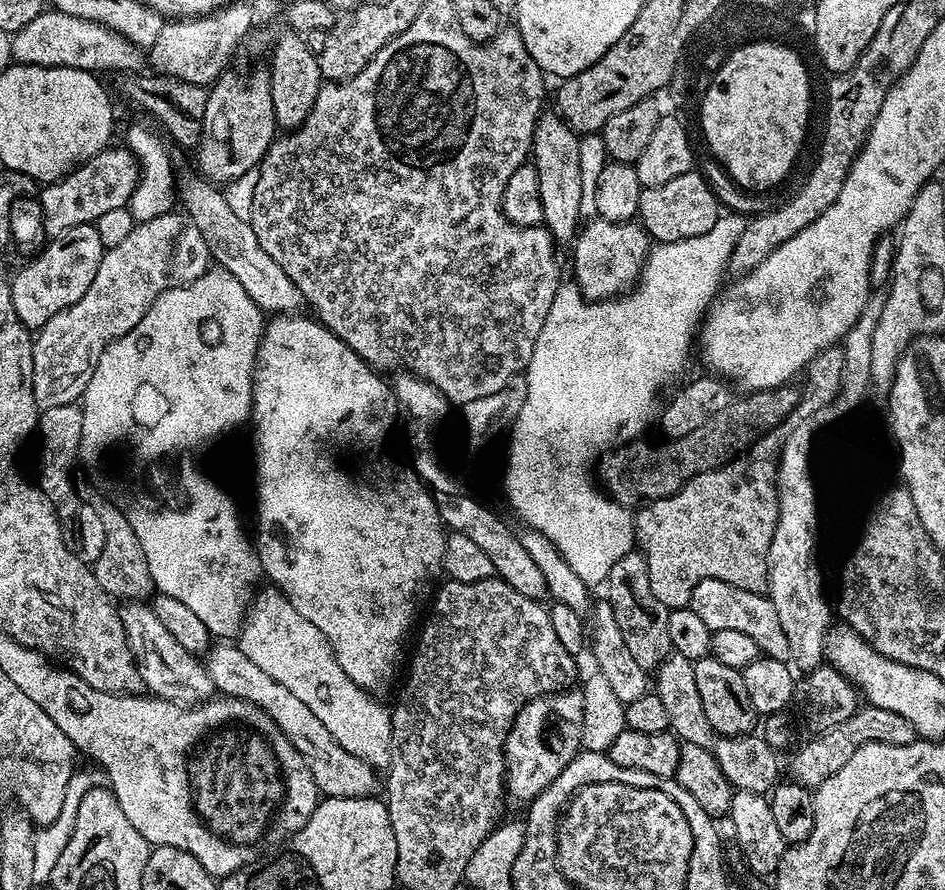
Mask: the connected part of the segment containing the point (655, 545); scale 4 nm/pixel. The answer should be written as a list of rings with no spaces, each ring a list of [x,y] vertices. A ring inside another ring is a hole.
[[[716,468],[706,474],[698,474],[693,480],[688,480],[682,490],[673,496],[655,500],[639,509],[634,516],[634,544],[644,555],[650,590],[654,590],[654,598],[662,602],[667,608],[683,608],[691,601],[694,586],[703,580],[721,580],[730,582],[730,586],[738,586],[742,590],[767,593],[768,590],[768,547],[774,538],[774,516],[770,512],[752,514],[752,512],[738,512],[736,506],[728,506],[722,514],[714,514],[708,500],[712,500],[712,482],[716,480]]]

